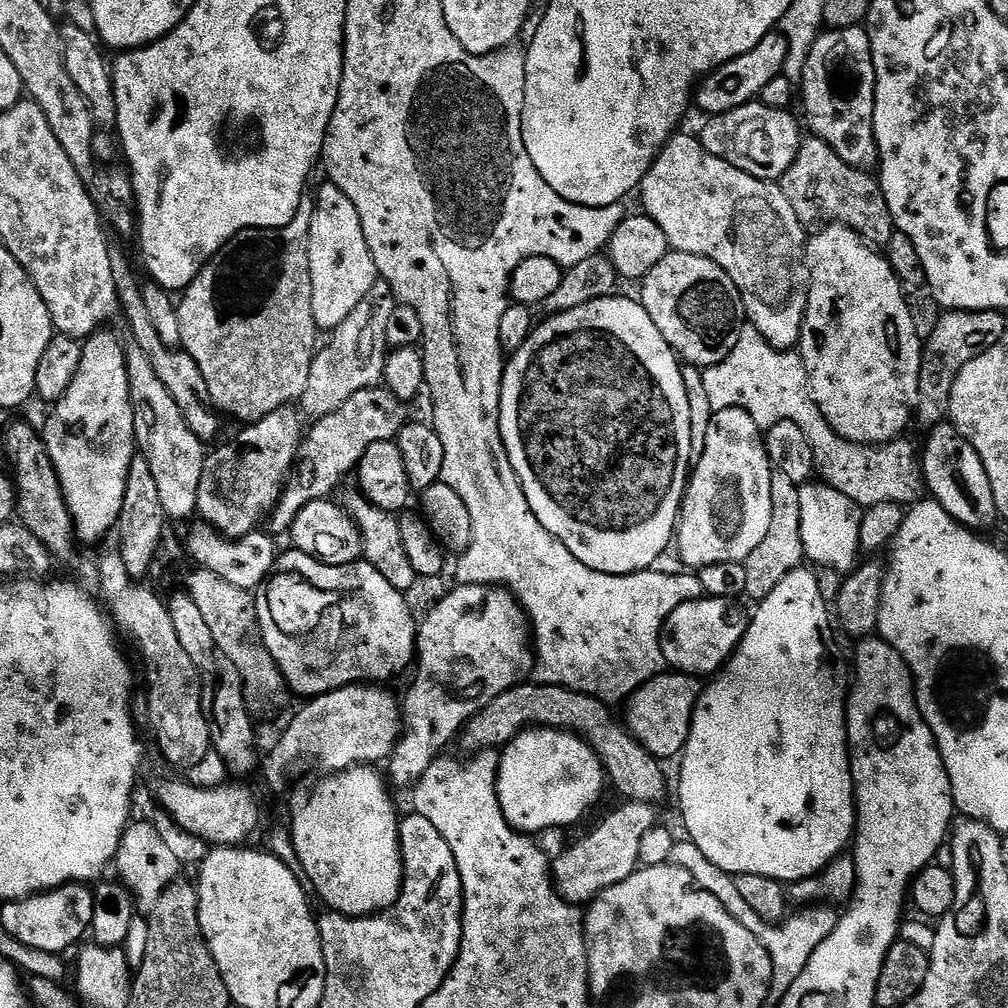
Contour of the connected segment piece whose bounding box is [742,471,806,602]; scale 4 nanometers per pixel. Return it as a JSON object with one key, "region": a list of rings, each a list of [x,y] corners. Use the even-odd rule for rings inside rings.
{"region":[[[773,471],[770,482],[770,530],[766,530],[766,538],[756,547],[754,554],[742,561],[746,570],[746,590],[744,596],[759,602],[774,590],[793,569],[801,567],[806,557],[802,546],[802,502],[800,501],[800,485],[790,482],[786,474]]]}

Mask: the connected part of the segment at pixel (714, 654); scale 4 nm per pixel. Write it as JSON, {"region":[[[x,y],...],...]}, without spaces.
{"region":[[[709,595],[699,600],[682,602],[665,618],[664,629],[660,631],[665,665],[693,678],[708,678],[719,673],[748,629],[749,613],[744,613],[738,605],[736,600]]]}

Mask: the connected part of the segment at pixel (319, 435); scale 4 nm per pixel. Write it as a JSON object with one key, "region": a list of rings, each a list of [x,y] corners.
{"region":[[[373,386],[358,390],[350,398],[346,398],[338,410],[328,416],[321,416],[316,424],[307,429],[300,441],[298,453],[298,471],[289,475],[284,491],[270,513],[271,531],[287,533],[291,529],[294,518],[298,518],[302,506],[308,506],[315,500],[326,500],[333,495],[332,491],[343,480],[348,471],[355,469],[360,463],[362,454],[374,444],[382,440],[395,441],[396,435],[409,419],[405,401],[396,399],[392,391],[383,386]]]}

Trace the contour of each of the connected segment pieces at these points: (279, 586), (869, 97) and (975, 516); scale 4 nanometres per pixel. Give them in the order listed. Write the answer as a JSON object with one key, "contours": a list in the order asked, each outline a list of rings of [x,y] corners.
{"contours":[[[[281,551],[263,592],[262,616],[272,628],[265,630],[262,642],[280,667],[285,685],[304,696],[300,698],[321,696],[348,684],[388,682],[384,680],[398,675],[407,664],[409,667],[413,663],[418,620],[412,617],[409,597],[390,586],[372,564],[324,564],[305,552]]],[[[828,28],[821,31],[806,58],[802,81],[804,112],[808,115],[811,135],[817,136],[838,158],[855,168],[872,170],[880,163],[880,151],[874,138],[874,98],[876,97],[876,71],[872,61],[872,47],[867,31],[859,28]]],[[[950,423],[936,425],[927,433],[928,441],[922,444],[922,471],[931,499],[938,501],[960,524],[973,530],[984,530],[997,523],[998,513],[994,502],[994,490],[990,490],[990,478],[986,478],[986,466],[978,458],[978,450],[958,434]]]]}

